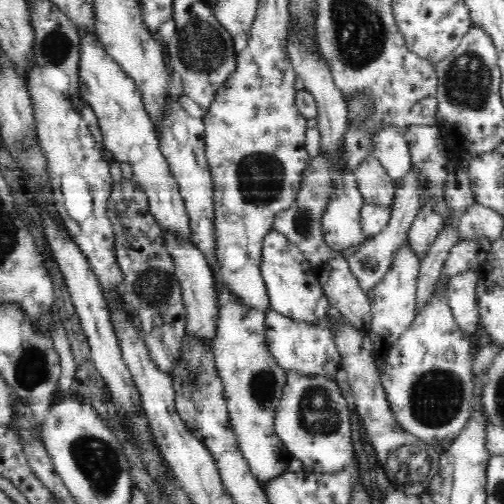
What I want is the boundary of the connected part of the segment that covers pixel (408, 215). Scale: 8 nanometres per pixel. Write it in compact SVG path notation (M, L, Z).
M412 166L410 170L396 182L395 198L393 199L393 206L391 209L391 217L384 230L377 236L368 239L363 247L360 247L347 261L349 262L349 269L354 273L358 279L361 289L366 293L367 298L372 302L372 292L376 290L382 282L384 282L385 274L392 266L394 254L400 248L406 245L409 231L417 218L417 215L424 210L424 205L428 202L428 177Z

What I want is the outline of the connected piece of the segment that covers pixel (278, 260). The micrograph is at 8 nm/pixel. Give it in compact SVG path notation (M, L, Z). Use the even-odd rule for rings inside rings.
M273 229L261 243L261 273L269 291L271 310L288 315L295 321L319 321L330 311L329 300L302 251L284 234Z

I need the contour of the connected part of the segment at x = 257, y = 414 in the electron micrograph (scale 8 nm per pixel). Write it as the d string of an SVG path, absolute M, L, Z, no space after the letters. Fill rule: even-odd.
M216 283L216 293L218 293L218 326L216 326L216 338L214 338L213 355L218 371L219 379L223 384L223 395L226 399L229 412L231 431L236 436L238 447L242 450L242 455L250 466L250 471L258 480L260 486L268 492L268 485L275 479L281 478L288 473L290 460L294 456L285 449L277 430L274 426L274 418L277 414L278 404L281 403L282 392L286 386L286 371L282 369L269 352L269 345L266 344L266 323L265 315L259 311L250 311L246 307L240 306L223 290L222 286Z

